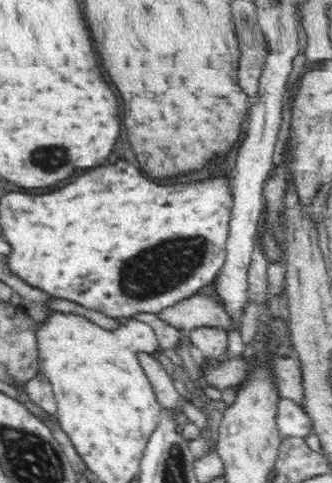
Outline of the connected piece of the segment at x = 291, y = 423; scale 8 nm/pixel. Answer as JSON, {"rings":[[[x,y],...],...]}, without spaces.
{"rings":[[[282,399],[277,406],[277,425],[281,438],[313,436],[313,420],[296,402]]]}

